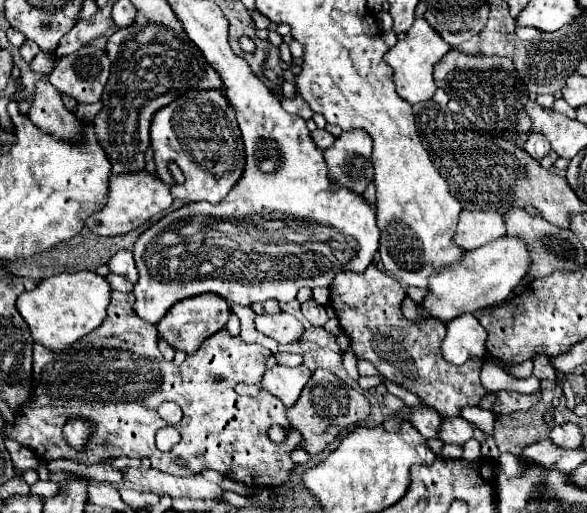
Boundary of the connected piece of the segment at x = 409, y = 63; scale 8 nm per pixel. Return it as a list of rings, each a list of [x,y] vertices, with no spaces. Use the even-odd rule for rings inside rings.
[[[417,17],[413,27],[405,33],[403,39],[399,39],[395,43],[393,49],[389,49],[385,53],[385,61],[387,65],[393,69],[393,83],[395,83],[395,89],[397,89],[397,95],[401,99],[405,99],[407,103],[415,105],[415,103],[421,103],[421,101],[427,101],[433,97],[435,93],[435,83],[433,83],[433,65],[451,49],[451,45],[447,45],[439,35],[437,31],[433,31],[433,27],[423,19],[423,17]]]

